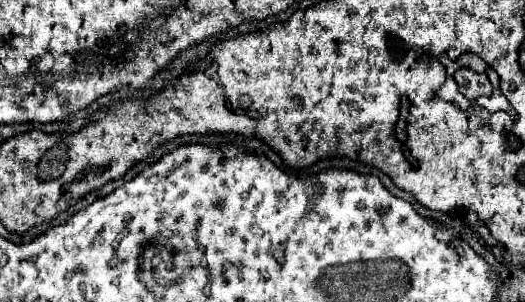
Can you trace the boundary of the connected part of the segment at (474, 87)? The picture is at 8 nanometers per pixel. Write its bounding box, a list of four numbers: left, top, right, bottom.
[458,69,492,101]

